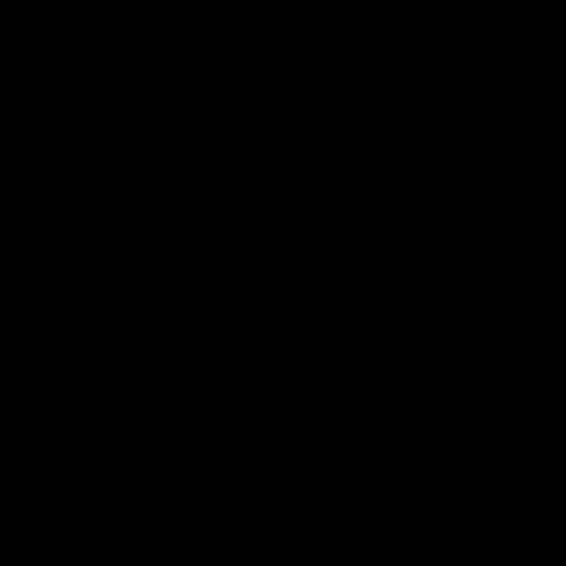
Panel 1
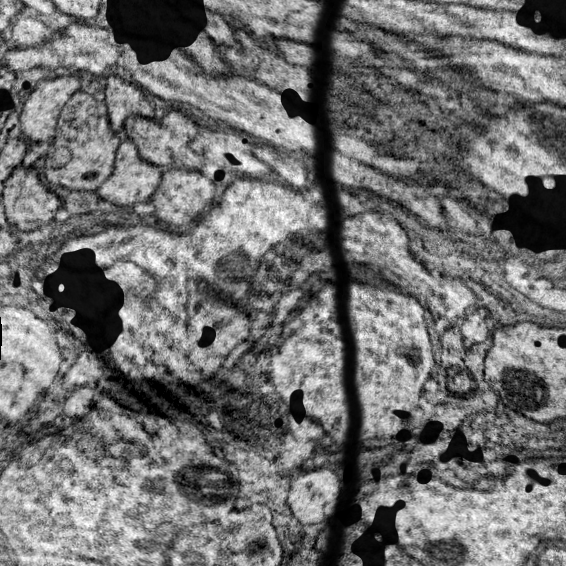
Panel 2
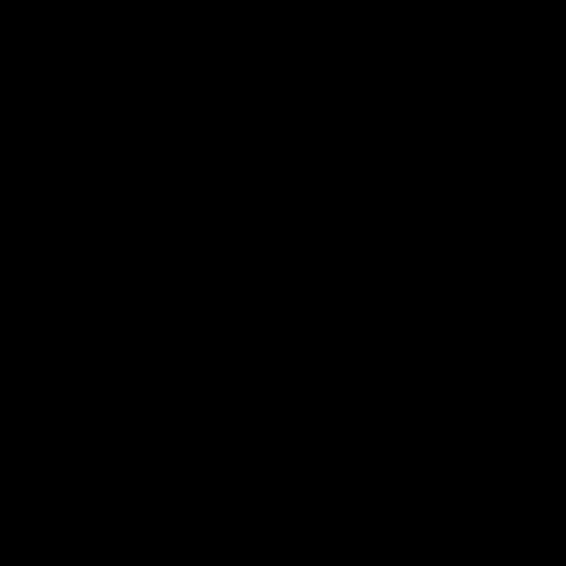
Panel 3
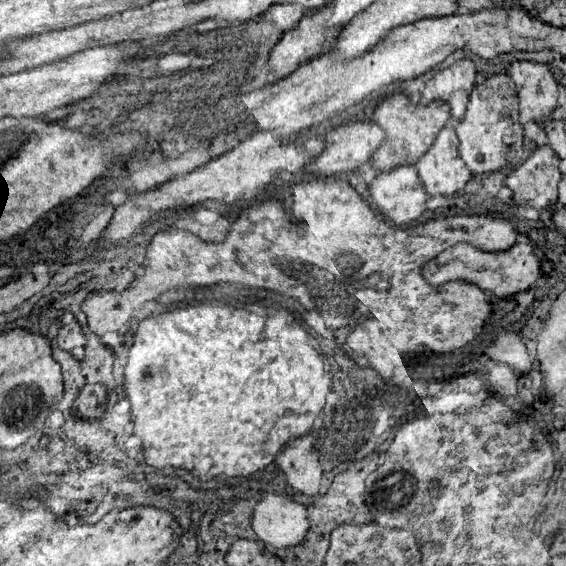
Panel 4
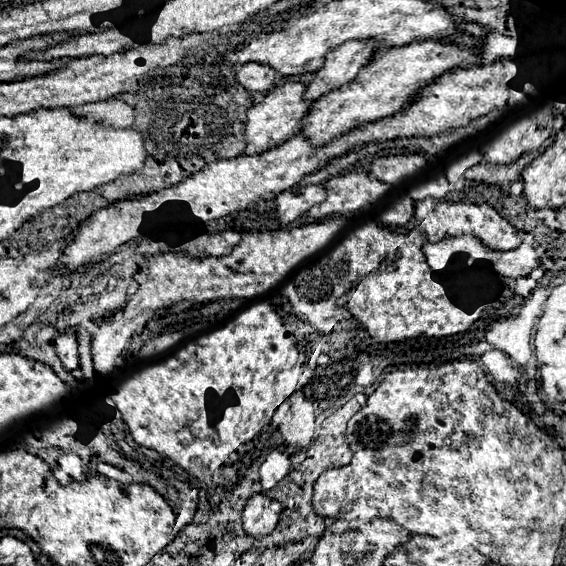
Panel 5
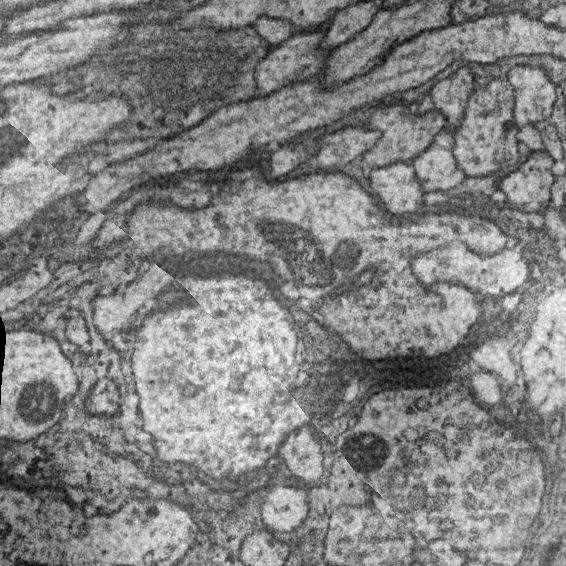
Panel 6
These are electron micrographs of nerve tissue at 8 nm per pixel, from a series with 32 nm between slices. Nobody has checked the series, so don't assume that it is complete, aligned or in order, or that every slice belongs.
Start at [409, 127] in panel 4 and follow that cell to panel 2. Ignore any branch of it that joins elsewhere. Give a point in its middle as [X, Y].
[164, 141]

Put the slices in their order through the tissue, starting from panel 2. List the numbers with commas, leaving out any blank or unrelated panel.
2, 4, 6, 5

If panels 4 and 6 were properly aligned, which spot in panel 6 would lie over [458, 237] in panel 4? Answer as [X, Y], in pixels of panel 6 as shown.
[450, 235]

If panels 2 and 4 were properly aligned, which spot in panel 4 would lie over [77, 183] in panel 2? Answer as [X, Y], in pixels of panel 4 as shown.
[490, 164]

